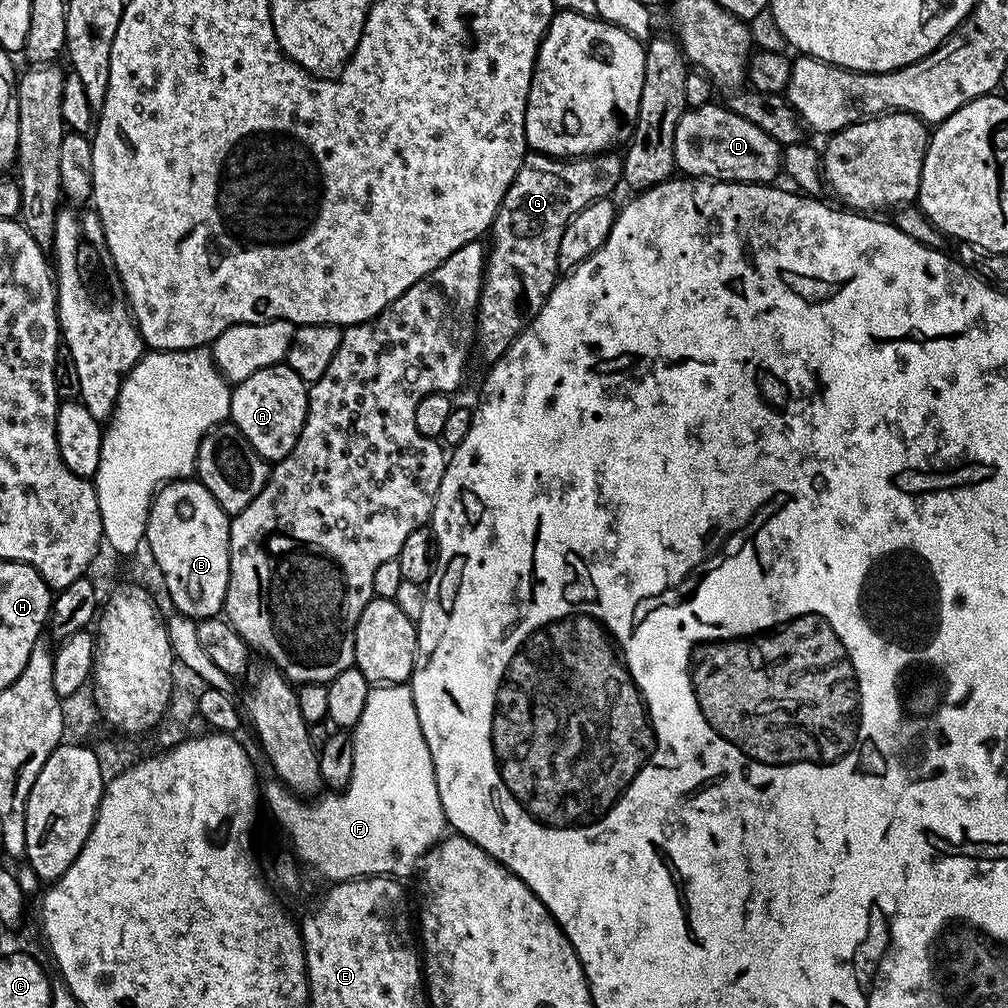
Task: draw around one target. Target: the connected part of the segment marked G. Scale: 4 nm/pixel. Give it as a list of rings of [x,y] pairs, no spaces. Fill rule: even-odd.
[[[529,151],[514,174],[514,182],[506,190],[496,211],[490,229],[492,245],[486,248],[484,285],[476,311],[475,351],[487,362],[495,362],[506,354],[506,350],[520,337],[522,330],[536,317],[546,298],[554,290],[562,269],[558,262],[558,246],[562,246],[562,234],[566,226],[584,209],[596,200],[607,200],[624,179],[624,162],[615,151],[597,152],[591,156],[561,158],[546,156],[542,152]]]

